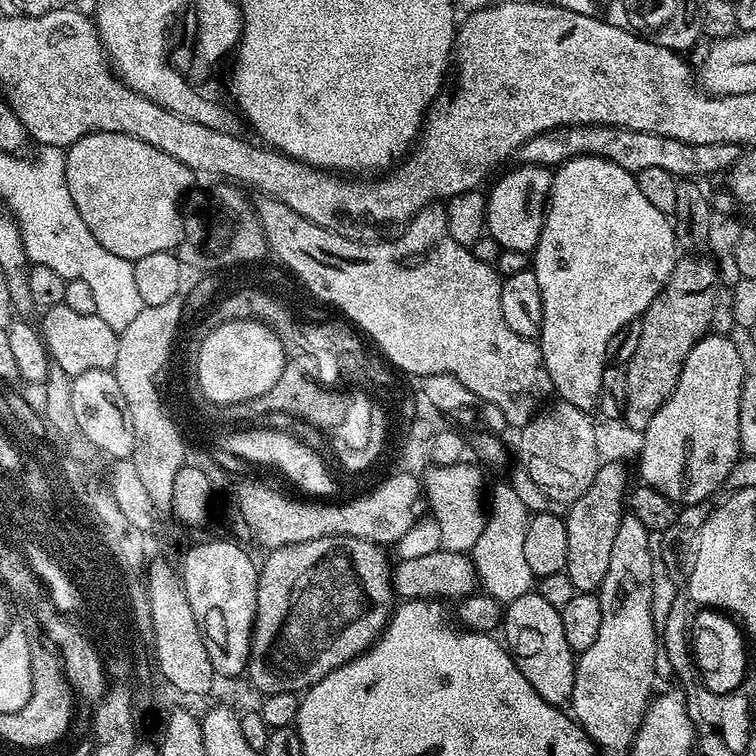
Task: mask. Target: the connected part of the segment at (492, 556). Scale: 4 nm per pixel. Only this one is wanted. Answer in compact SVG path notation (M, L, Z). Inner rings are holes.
M508 482L496 485L493 492L491 489L482 535L470 555L481 587L501 604L507 604L520 598L522 594L533 591L536 584L536 577L523 554L523 542L530 516L531 513Z

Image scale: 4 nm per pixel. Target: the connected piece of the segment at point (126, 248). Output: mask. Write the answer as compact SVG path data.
M95 132L68 147L64 169L70 198L82 214L82 222L110 254L134 262L146 254L179 249L184 236L180 195L191 186L194 173L178 158L170 158L170 154L126 134Z

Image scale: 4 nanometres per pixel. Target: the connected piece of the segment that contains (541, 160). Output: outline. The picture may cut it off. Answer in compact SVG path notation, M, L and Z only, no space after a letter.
M579 124L555 128L526 142L520 147L520 164L533 164L543 168L555 169L568 160L579 156L601 156L633 174L644 169L657 167L681 179L701 178L714 172L723 173L740 160L742 148L734 143L686 143L677 139L662 138L661 135L644 131L630 131L625 128L611 128L605 124Z

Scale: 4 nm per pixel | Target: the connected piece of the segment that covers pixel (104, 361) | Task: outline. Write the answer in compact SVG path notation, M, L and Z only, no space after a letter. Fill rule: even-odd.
M63 303L43 309L41 316L38 327L51 361L62 366L68 376L86 374L86 370L115 369L120 337L96 313L78 314Z

